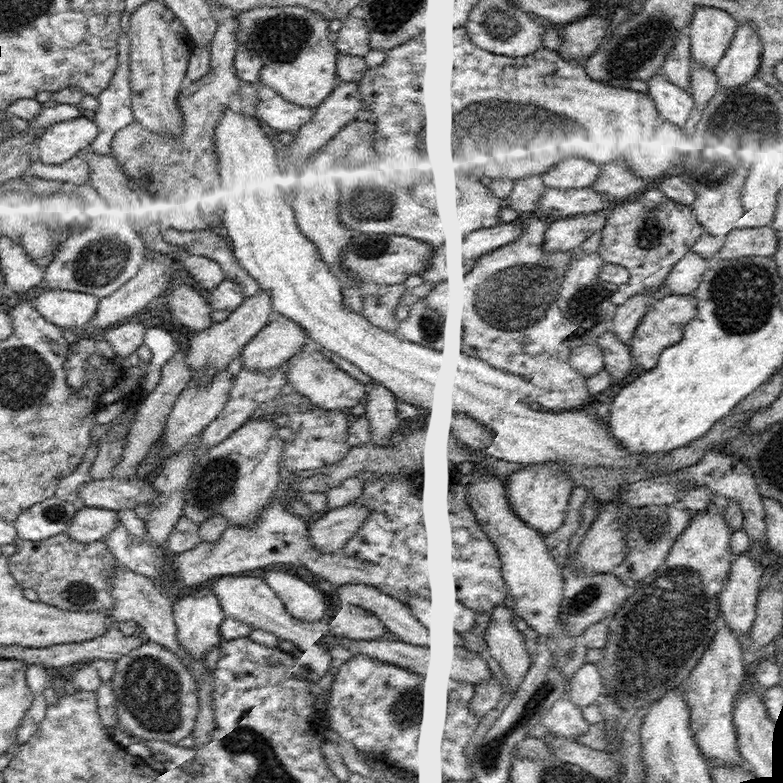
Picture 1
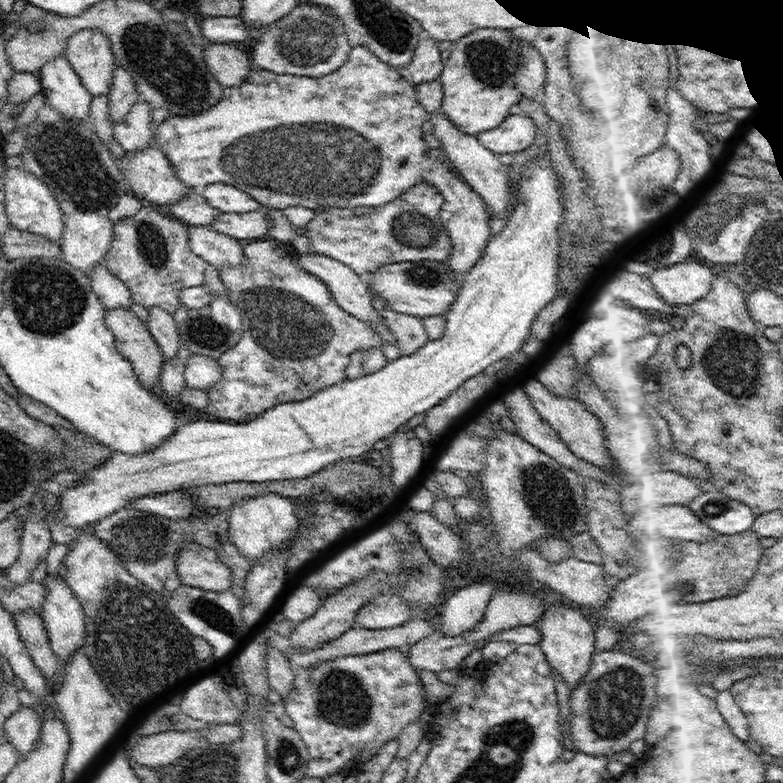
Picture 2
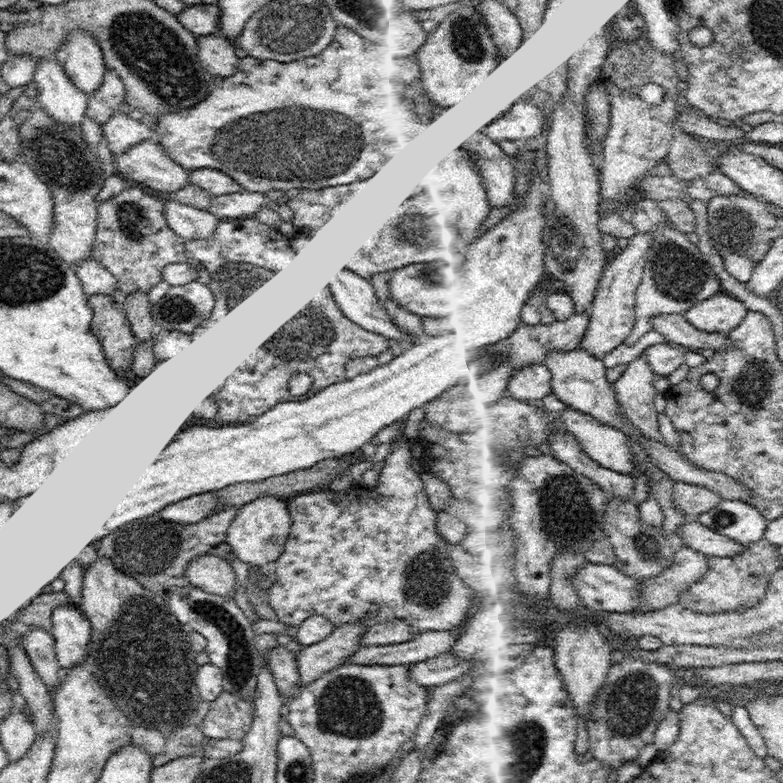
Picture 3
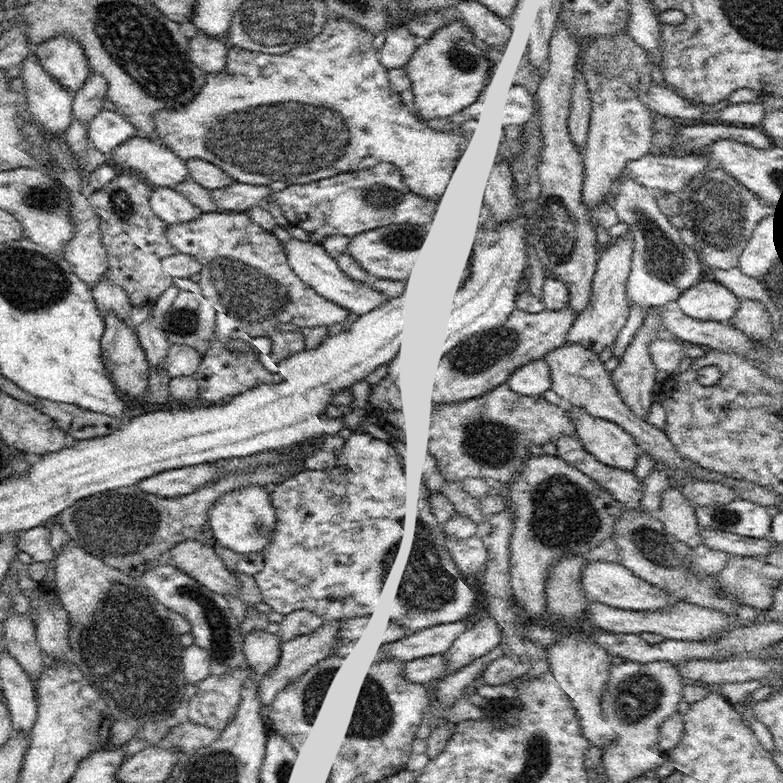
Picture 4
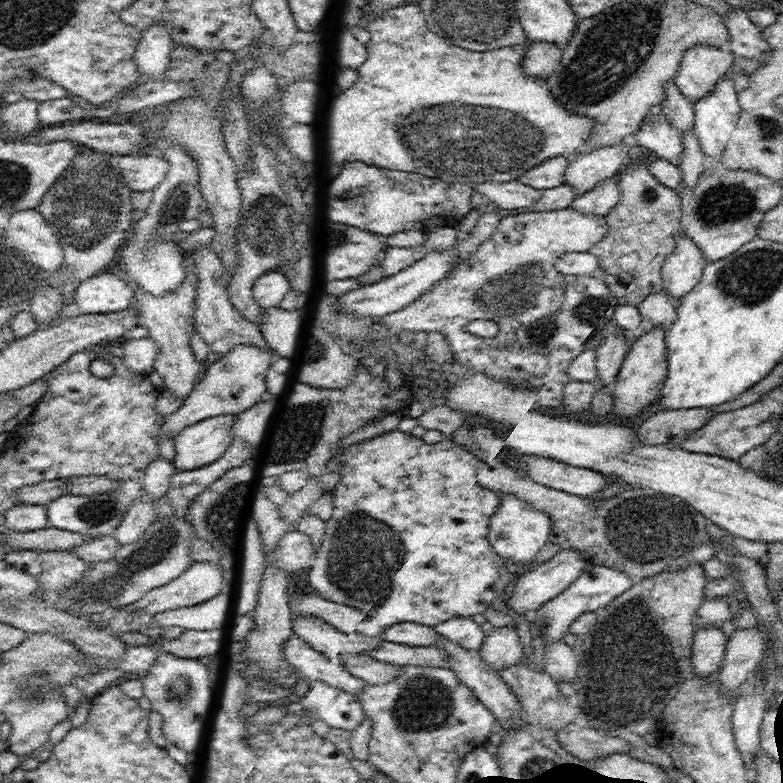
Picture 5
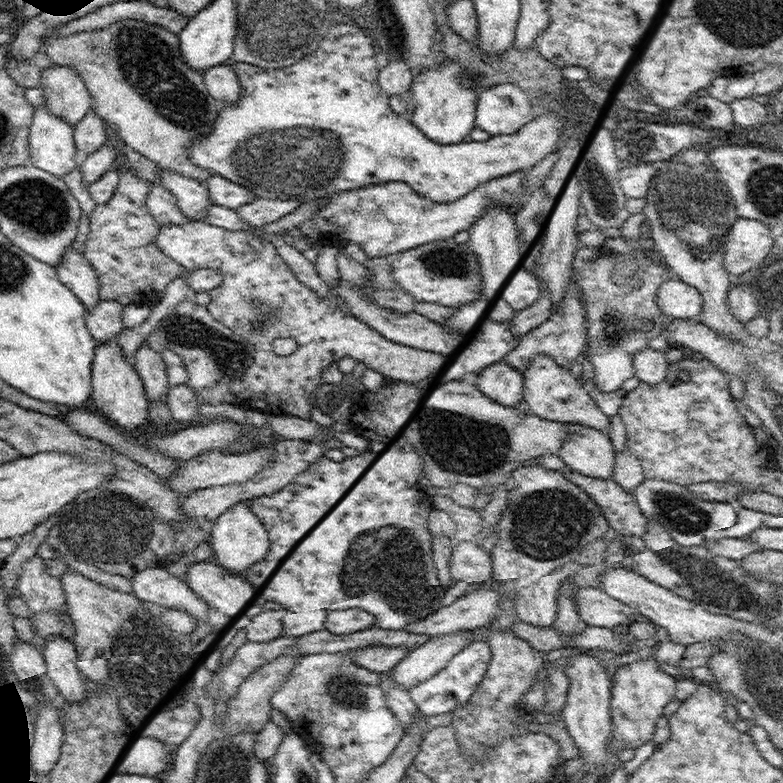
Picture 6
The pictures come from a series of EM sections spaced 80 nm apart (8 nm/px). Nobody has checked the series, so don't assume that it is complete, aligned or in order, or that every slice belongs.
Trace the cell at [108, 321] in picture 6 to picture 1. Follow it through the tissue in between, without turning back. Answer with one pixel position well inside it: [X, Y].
[686, 274]

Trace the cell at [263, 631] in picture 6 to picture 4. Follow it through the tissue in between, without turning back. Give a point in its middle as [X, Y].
[262, 650]

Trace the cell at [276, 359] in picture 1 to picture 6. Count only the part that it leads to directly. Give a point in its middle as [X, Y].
[503, 384]

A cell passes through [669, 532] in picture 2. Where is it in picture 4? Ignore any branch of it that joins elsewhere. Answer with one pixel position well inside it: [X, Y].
[735, 545]

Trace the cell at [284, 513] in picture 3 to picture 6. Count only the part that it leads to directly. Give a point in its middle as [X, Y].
[239, 537]

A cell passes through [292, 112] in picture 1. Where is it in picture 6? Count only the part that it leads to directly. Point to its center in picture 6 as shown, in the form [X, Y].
[501, 111]

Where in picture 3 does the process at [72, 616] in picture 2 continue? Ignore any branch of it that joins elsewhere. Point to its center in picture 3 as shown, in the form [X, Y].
[73, 632]

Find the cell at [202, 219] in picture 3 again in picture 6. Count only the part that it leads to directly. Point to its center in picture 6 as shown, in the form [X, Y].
[162, 205]

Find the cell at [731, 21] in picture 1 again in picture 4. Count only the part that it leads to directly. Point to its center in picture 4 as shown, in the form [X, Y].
[63, 57]

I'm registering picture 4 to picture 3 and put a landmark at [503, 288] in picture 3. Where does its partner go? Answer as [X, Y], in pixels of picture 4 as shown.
[501, 277]

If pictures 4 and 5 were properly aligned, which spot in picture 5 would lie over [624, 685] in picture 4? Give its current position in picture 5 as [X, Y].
[197, 681]

